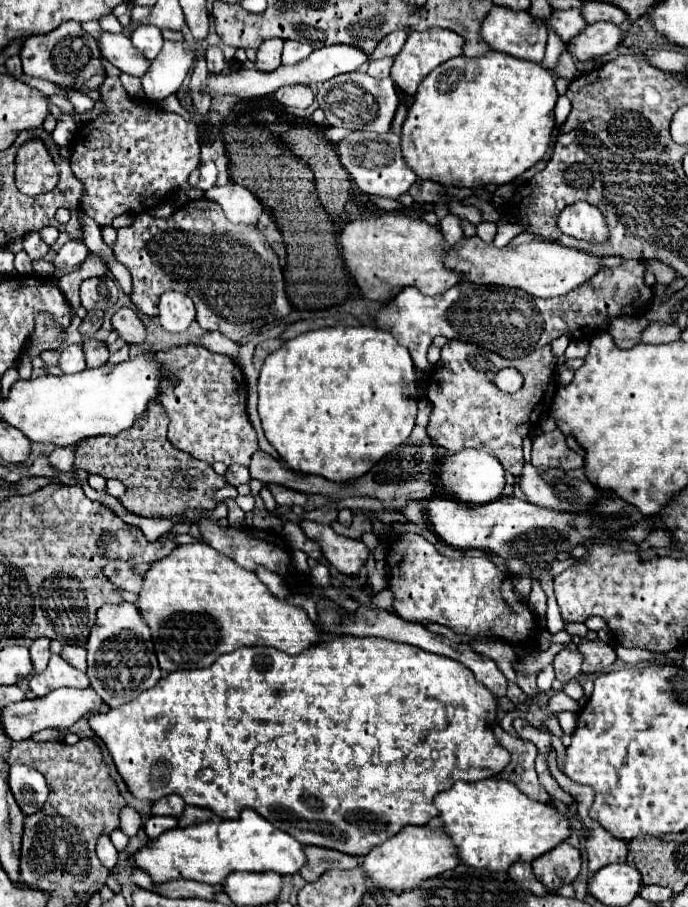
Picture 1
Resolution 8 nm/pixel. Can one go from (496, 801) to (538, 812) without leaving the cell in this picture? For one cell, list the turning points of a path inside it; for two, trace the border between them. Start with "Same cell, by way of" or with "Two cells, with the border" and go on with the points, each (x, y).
Same cell, by way of (518, 811)

